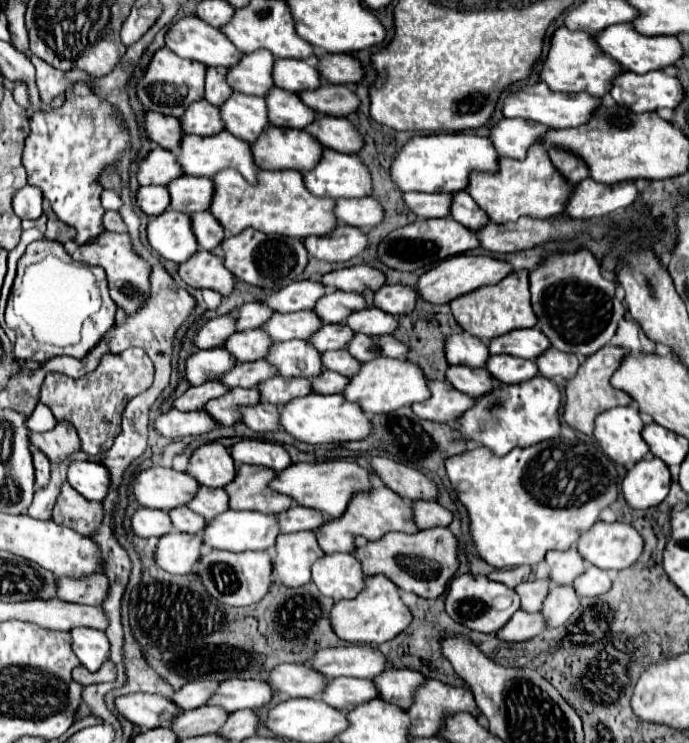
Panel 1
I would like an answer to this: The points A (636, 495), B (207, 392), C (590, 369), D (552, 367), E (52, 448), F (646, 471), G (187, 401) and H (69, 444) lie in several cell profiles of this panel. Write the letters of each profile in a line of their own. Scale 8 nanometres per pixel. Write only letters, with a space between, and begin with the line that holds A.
A F
B G
C
D
E H

